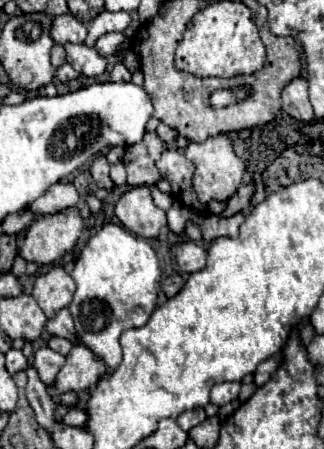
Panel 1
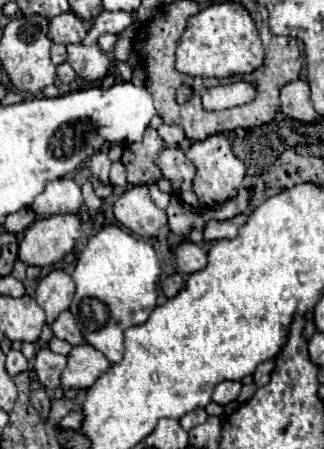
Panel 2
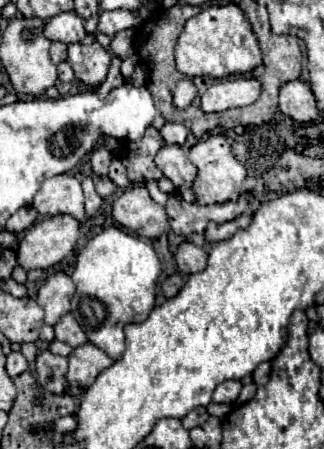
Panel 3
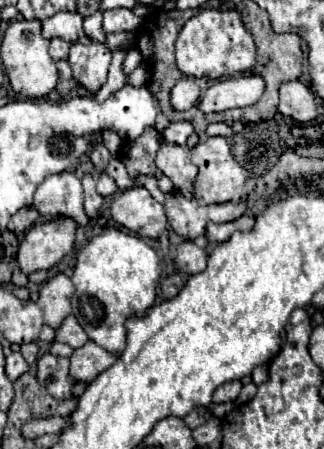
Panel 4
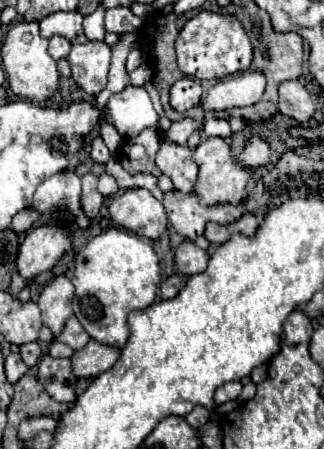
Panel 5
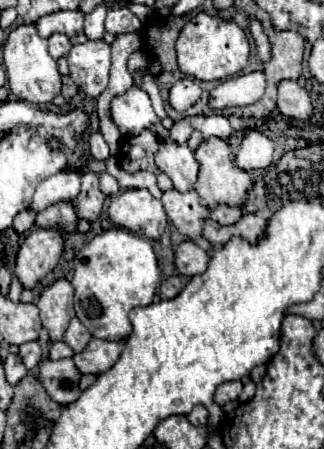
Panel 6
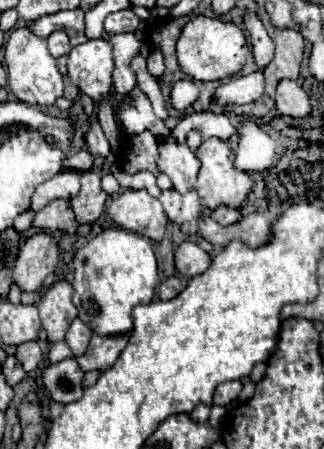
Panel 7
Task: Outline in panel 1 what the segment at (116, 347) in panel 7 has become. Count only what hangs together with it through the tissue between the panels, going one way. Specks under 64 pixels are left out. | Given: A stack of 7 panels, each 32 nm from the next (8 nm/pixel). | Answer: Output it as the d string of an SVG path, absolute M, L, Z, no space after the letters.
M74 344L66 356L66 364L60 368L52 386L60 394L68 390L74 392L88 390L100 380L102 372L104 372L104 362L98 360L88 348Z

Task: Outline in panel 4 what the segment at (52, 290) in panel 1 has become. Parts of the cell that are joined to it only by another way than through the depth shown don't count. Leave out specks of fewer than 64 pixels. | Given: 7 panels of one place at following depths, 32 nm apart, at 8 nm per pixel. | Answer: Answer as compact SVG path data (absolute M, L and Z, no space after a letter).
M56 274L42 286L38 306L44 310L44 324L52 328L58 328L62 324L64 316L72 312L70 306L72 294L74 294L74 284L66 274Z

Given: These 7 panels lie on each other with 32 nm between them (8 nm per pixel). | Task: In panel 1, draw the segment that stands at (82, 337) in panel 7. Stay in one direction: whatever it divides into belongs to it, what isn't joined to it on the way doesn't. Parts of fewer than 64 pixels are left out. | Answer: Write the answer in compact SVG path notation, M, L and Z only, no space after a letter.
M62 308L54 314L54 318L50 318L46 322L46 330L52 334L52 336L60 336L60 338L66 338L70 340L72 344L76 344L76 330L74 330L74 320L70 316L70 310L68 308Z

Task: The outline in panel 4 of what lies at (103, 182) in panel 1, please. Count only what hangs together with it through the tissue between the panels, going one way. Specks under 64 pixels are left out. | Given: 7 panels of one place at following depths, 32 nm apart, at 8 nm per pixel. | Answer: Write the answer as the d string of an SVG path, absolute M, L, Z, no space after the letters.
M98 142L94 148L92 148L92 154L90 154L90 160L92 160L92 164L94 164L94 168L96 170L100 170L100 172L104 172L106 170L106 166L108 166L108 162L110 162L110 152L106 150L106 146L102 144L102 142Z

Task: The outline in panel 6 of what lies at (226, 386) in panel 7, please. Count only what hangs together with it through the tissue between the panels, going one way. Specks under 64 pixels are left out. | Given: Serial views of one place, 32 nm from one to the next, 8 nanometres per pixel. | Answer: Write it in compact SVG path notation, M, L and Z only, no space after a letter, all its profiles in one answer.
M224 382L216 388L216 394L214 394L214 402L218 406L230 402L230 400L236 400L242 392L242 382Z

